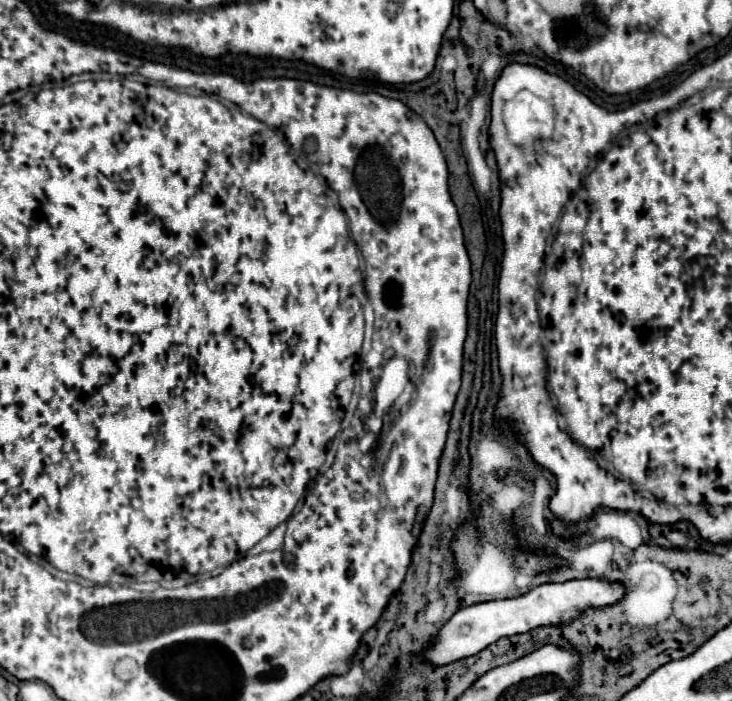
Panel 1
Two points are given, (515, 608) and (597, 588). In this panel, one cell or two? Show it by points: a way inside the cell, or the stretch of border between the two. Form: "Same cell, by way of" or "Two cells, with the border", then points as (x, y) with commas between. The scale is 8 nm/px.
Same cell, by way of (556, 608)

